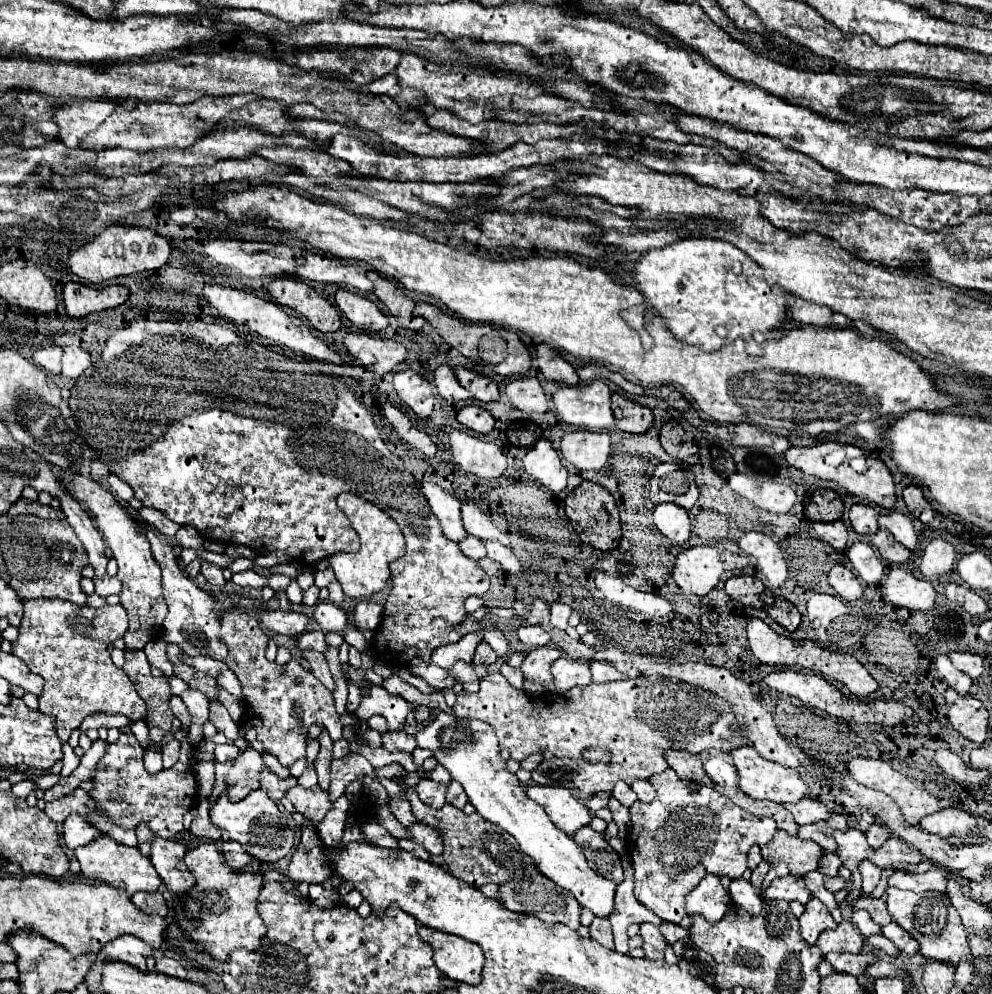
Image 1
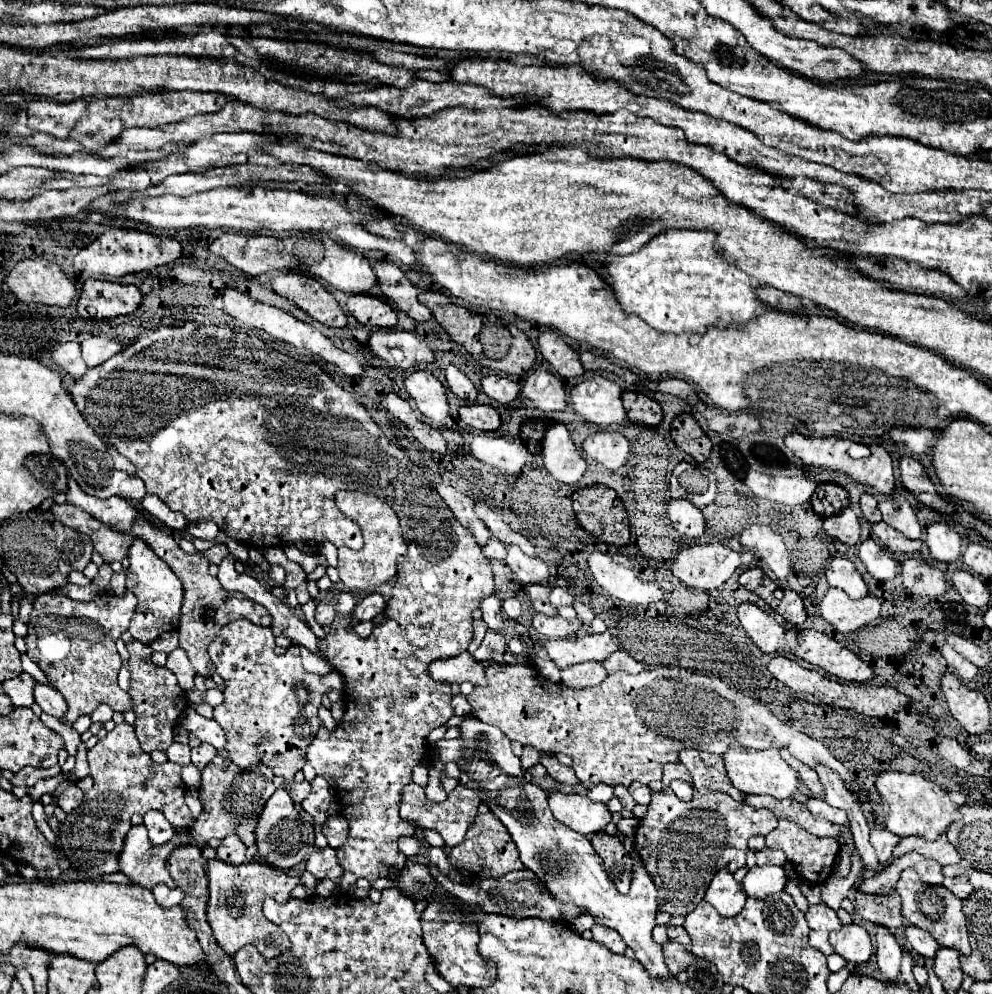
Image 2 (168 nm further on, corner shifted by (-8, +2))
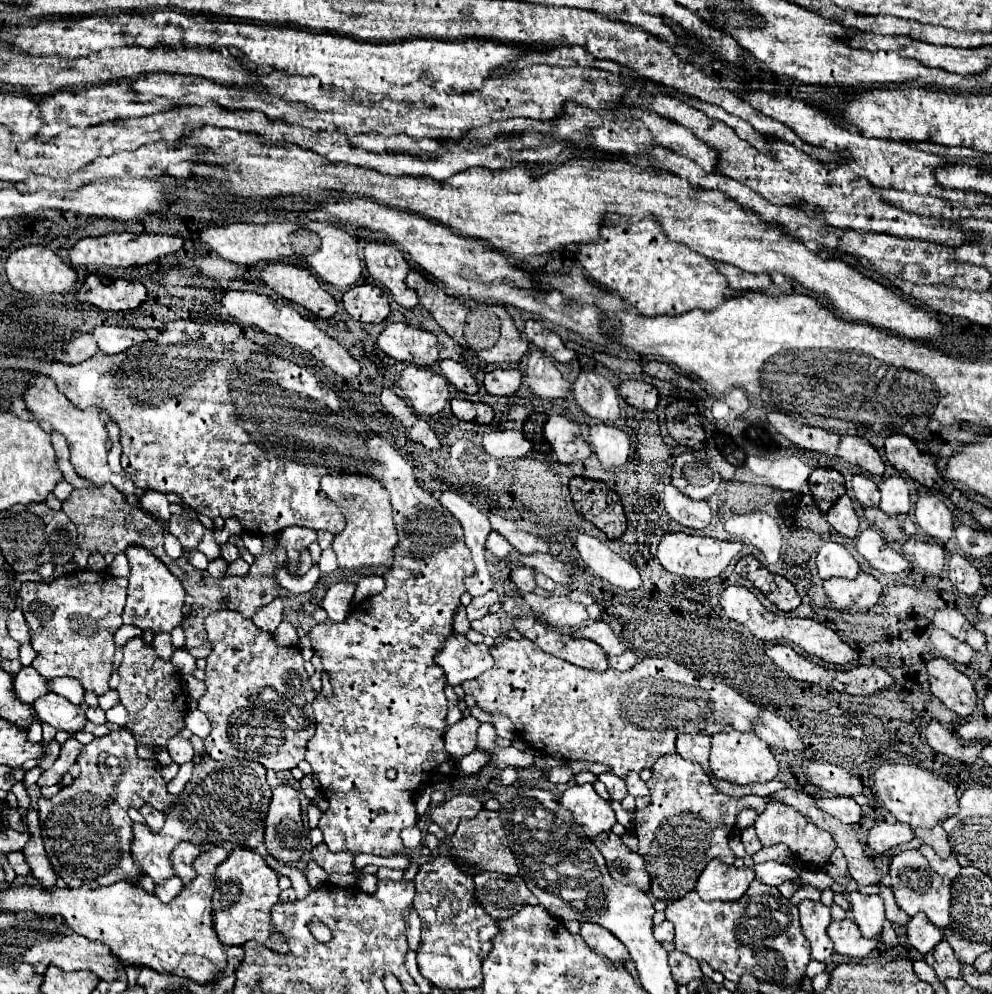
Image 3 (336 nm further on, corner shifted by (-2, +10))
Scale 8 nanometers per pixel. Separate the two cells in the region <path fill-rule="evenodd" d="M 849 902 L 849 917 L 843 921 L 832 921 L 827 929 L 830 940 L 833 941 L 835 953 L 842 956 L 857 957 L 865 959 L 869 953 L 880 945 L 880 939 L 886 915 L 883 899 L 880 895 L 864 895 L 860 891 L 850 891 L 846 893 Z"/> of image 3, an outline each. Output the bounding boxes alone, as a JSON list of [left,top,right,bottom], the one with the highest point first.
[[846,891,886,938],[827,916,880,960]]

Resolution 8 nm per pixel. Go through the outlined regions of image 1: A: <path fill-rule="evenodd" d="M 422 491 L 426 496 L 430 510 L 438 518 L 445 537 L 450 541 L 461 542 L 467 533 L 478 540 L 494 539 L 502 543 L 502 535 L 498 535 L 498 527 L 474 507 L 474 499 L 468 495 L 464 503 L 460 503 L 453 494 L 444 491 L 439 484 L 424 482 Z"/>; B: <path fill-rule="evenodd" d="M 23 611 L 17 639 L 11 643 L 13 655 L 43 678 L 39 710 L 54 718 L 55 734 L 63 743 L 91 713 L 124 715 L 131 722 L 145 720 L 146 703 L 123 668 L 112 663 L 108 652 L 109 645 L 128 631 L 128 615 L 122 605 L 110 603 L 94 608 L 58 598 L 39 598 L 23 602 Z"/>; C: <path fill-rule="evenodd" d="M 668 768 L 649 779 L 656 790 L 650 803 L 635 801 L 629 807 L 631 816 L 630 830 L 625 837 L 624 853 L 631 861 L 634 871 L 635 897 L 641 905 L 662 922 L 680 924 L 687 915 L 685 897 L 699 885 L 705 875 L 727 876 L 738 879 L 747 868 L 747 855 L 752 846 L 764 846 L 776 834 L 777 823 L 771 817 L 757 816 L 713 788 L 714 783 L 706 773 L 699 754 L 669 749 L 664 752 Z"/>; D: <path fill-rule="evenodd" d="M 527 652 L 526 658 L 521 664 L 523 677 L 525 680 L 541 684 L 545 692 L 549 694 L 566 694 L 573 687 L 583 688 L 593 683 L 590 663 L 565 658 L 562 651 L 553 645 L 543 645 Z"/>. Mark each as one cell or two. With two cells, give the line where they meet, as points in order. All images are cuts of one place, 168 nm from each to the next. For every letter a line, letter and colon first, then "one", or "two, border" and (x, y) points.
A: two, border (461, 503), (460, 515), (462, 525), (467, 532)
B: one
C: two, border (668, 767), (683, 780), (694, 782), (700, 787), (702, 785), (712, 787)
D: two, border (563, 657), (558, 658), (550, 667), (552, 682), (556, 687), (557, 693)

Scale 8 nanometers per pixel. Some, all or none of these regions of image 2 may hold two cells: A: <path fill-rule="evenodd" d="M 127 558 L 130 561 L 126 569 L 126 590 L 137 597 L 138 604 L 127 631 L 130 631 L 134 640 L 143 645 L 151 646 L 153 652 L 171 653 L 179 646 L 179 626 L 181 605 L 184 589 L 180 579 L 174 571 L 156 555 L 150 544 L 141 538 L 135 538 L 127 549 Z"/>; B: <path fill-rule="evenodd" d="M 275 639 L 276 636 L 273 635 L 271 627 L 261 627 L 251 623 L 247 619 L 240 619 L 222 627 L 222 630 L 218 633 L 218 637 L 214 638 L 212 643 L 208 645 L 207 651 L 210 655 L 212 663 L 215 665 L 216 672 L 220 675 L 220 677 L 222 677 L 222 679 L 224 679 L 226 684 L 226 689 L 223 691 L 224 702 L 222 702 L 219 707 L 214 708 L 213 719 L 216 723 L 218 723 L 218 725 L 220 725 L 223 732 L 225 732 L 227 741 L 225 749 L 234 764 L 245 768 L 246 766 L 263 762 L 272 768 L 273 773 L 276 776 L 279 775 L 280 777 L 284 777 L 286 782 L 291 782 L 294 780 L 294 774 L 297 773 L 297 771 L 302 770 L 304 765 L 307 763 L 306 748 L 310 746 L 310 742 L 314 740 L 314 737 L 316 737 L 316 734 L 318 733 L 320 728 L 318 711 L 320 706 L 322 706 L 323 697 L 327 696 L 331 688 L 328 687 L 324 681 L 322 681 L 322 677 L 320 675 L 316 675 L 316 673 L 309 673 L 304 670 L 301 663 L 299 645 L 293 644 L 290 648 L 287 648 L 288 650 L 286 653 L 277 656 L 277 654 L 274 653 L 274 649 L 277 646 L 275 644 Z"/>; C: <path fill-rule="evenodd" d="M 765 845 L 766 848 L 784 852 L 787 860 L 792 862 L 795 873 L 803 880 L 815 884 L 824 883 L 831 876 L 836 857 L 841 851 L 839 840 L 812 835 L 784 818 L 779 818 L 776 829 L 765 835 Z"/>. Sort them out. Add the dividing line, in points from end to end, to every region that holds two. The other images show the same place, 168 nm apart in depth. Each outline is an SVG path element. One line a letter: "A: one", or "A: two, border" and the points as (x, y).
A: two, border (176, 630), (164, 632), (151, 645)
B: one
C: one

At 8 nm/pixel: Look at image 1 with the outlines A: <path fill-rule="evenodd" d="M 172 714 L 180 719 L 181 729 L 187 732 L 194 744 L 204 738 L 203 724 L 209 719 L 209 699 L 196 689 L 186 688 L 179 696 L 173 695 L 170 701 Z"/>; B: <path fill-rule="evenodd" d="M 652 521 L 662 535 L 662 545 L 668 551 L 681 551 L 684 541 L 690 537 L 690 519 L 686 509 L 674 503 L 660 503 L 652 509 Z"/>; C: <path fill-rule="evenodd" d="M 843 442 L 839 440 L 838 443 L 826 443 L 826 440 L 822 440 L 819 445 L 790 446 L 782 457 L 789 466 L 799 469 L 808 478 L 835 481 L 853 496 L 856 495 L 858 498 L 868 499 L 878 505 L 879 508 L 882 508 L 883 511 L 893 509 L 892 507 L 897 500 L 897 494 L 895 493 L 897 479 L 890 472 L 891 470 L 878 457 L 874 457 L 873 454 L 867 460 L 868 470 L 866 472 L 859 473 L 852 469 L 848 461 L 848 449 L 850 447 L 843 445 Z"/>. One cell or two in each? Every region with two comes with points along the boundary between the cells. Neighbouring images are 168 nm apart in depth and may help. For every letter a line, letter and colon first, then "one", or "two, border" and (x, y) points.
A: two, border (179, 695), (189, 715), (190, 721), (187, 731)
B: one
C: one

